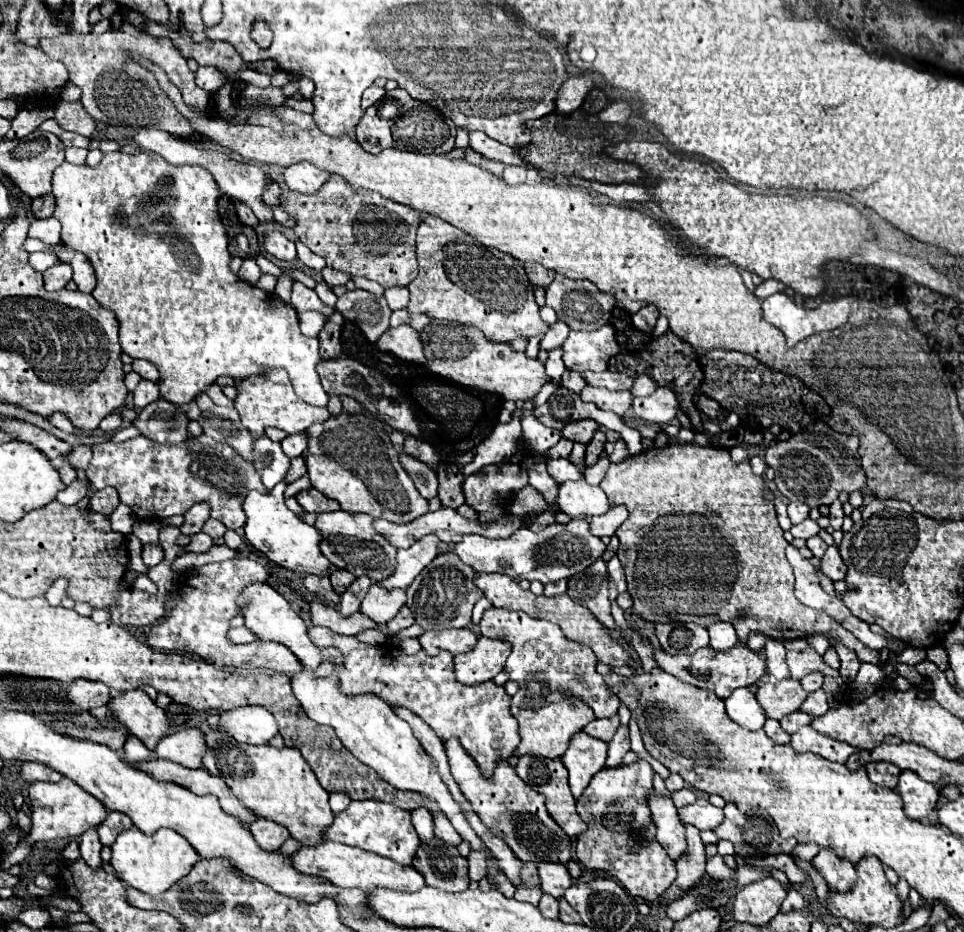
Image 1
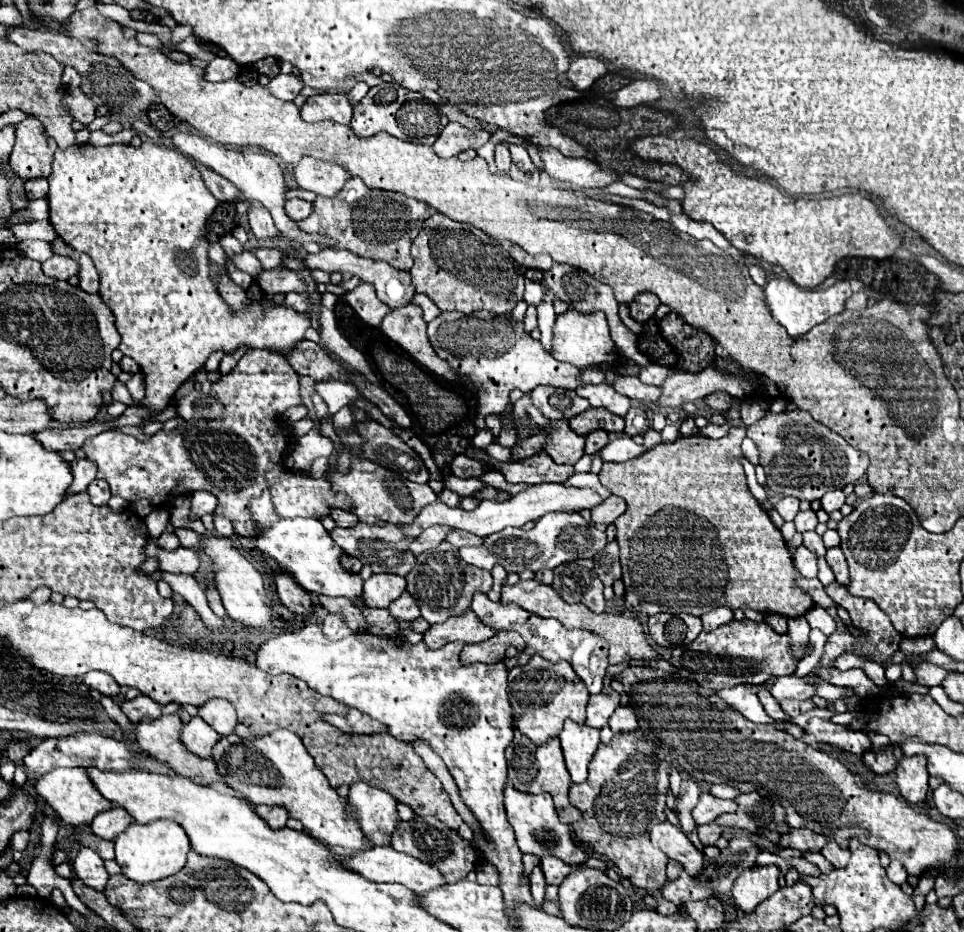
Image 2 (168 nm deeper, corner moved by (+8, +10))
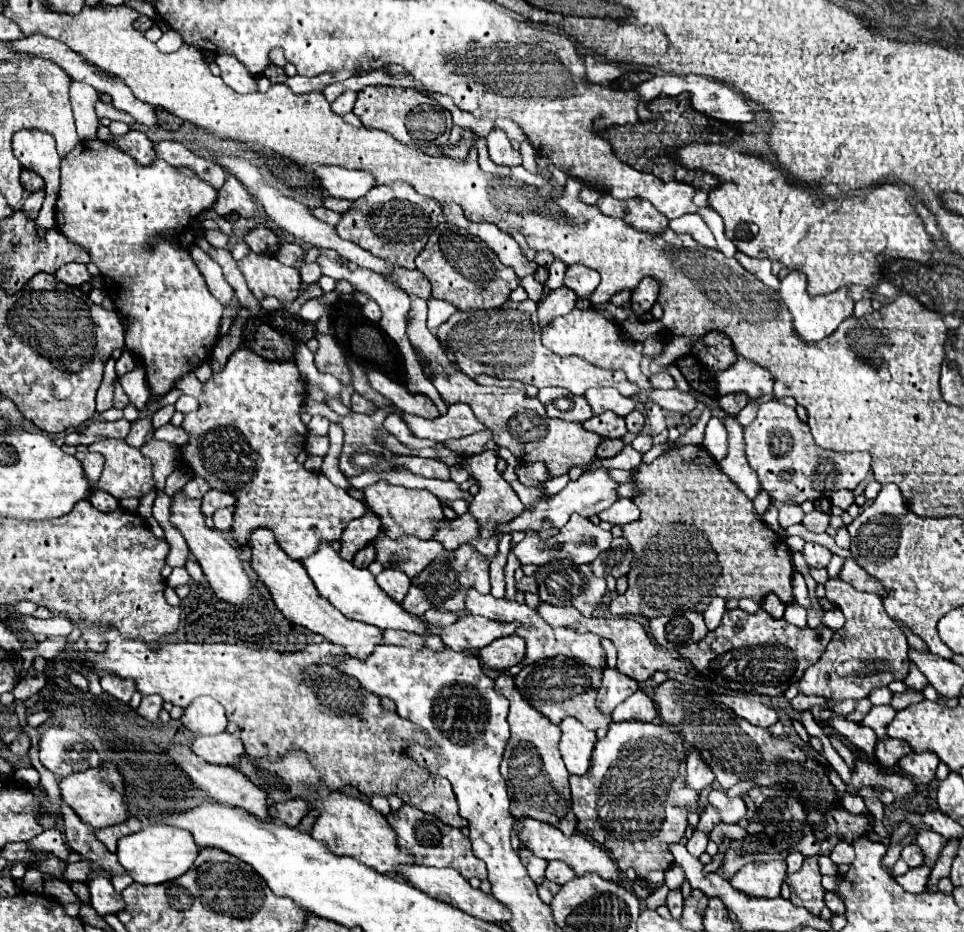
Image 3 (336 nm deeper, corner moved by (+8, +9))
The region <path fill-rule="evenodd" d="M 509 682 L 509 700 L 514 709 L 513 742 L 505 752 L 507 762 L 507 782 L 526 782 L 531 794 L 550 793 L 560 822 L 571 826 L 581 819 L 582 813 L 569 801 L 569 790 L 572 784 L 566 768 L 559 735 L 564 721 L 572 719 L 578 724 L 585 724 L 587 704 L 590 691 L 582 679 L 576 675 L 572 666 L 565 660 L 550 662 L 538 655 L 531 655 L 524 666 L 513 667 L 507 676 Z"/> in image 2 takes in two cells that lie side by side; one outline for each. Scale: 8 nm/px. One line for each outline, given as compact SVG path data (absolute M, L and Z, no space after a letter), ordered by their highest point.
M531 655L527 664L508 671L507 679L509 700L514 709L514 726L535 744L559 737L567 719L585 724L590 691L565 660L553 663L538 655Z
M513 727L513 742L505 752L507 762L507 782L526 782L531 794L550 793L560 822L571 826L581 819L582 813L569 801L569 790L572 784L566 768L563 750L559 737L549 738L547 742L535 744Z

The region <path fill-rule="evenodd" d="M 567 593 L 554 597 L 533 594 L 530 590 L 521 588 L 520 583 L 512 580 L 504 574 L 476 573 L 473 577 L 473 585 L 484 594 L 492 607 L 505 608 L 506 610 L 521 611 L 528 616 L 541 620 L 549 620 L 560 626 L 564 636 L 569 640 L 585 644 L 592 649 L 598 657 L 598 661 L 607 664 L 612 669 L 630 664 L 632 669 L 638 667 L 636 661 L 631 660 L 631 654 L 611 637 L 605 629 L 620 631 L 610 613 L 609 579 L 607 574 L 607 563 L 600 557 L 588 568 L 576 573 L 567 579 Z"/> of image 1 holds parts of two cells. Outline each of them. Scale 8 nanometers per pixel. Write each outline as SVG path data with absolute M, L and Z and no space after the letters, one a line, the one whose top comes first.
M600 557L588 568L567 579L567 594L580 606L585 606L603 627L620 631L610 613L607 563Z
M476 573L473 577L473 585L476 585L476 588L484 594L484 597L492 604L492 607L525 612L532 618L549 620L549 622L557 624L557 626L560 626L564 636L567 636L569 640L589 646L598 657L598 661L607 664L612 669L627 664L630 664L632 669L638 667L638 663L631 660L631 654L624 650L615 638L611 637L610 633L603 627L603 624L598 622L595 616L590 613L590 610L569 598L567 593L554 597L538 596L530 590L521 588L520 583L516 582L516 580L497 573Z

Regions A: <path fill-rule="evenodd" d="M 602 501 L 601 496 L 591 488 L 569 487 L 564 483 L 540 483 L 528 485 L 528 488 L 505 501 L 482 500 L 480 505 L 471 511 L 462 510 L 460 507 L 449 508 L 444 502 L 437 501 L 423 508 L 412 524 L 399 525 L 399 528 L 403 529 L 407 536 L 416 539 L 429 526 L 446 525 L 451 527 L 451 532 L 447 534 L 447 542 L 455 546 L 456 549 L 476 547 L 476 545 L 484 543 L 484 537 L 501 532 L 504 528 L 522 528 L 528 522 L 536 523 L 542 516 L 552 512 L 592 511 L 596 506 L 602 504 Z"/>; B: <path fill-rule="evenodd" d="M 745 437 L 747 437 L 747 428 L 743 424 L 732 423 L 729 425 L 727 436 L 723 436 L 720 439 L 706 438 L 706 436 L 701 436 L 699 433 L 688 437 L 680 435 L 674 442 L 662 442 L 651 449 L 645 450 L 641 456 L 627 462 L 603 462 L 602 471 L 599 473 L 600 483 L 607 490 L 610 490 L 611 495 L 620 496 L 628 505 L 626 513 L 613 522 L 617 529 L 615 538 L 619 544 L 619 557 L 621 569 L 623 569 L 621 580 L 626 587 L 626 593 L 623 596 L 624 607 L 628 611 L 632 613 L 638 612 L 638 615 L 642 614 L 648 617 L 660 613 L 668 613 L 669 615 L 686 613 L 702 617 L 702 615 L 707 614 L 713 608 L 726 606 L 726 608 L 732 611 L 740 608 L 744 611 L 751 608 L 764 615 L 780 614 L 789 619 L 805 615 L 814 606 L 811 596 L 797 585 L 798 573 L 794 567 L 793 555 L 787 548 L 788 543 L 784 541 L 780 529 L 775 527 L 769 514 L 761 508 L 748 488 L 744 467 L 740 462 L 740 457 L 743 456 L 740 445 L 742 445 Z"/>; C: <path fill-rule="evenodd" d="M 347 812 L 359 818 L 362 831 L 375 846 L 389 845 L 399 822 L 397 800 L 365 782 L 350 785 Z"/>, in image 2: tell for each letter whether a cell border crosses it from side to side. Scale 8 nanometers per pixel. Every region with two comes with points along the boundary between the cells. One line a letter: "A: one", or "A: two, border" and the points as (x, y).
A: two, border (451, 529), (464, 529), (483, 537)
B: one
C: one

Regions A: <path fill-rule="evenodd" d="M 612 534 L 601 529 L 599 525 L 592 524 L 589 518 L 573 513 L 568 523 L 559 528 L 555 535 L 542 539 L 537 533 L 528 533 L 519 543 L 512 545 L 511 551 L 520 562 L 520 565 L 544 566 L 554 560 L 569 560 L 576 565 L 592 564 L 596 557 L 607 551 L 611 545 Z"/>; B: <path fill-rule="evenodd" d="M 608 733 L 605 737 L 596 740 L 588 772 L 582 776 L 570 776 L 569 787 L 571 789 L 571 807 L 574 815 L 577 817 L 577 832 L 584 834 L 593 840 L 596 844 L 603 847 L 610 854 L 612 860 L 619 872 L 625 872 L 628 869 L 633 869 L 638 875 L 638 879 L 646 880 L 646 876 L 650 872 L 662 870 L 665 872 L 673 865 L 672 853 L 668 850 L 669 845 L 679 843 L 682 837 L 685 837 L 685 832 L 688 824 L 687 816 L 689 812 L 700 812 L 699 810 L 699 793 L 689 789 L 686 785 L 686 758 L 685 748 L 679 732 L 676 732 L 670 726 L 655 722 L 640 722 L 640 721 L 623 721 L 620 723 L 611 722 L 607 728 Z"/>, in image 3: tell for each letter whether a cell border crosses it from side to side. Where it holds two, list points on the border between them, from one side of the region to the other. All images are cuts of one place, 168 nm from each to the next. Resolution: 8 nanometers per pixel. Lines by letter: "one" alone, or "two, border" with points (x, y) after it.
A: one
B: one

